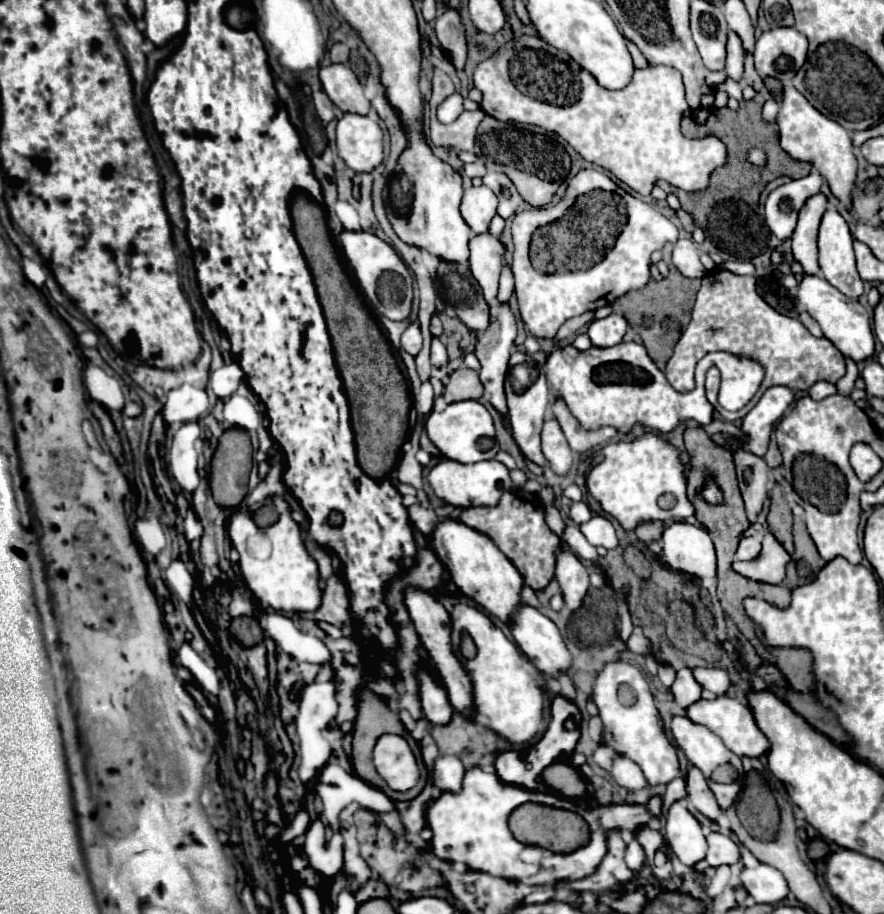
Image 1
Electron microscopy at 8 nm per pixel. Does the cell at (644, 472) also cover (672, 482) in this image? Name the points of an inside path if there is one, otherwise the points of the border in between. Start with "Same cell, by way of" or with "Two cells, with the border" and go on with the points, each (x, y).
Same cell, by way of (661, 469)

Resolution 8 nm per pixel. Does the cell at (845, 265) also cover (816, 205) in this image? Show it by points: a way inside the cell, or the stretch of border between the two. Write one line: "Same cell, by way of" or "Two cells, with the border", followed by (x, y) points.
Two cells, with the border (820, 275), (819, 249), (817, 246), (817, 238), (819, 235), (819, 228), (823, 214), (829, 207)

